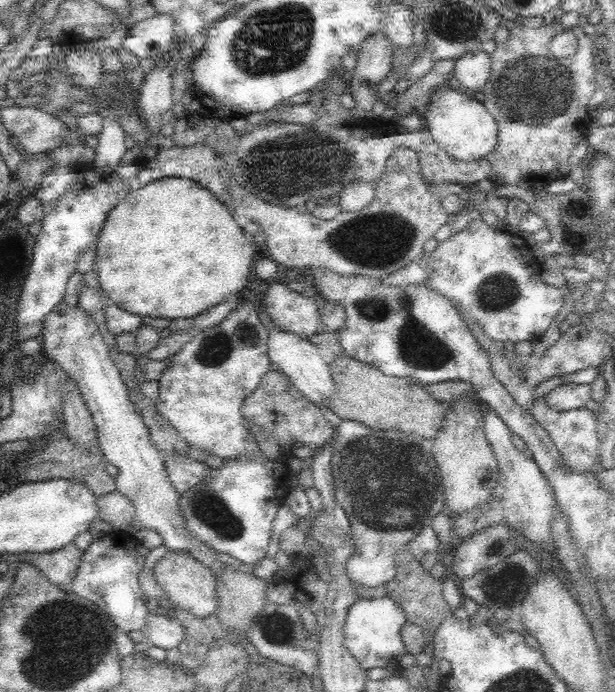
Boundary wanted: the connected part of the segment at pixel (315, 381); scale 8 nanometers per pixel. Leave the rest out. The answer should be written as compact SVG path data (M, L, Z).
M270 322L269 325L271 326L268 327L267 354L272 366L278 367L278 370L288 377L296 390L310 402L320 404L320 408L326 406L328 398L334 390L334 379L332 379L330 365L322 359L322 356L318 353L318 348L308 339L300 339L300 336L280 329L279 326L274 325L274 322Z

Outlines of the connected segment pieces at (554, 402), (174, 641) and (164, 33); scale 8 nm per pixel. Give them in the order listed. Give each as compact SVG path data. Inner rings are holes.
M564 382L544 396L549 408L561 412L586 407L588 400L591 400L590 384Z
M148 615L146 626L141 631L149 646L158 646L166 651L178 647L185 638L185 626L170 615Z
M157 13L149 19L130 25L122 45L137 56L140 64L147 69L174 53L174 25L172 16Z

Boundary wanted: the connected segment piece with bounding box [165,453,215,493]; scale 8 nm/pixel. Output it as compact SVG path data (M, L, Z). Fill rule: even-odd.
M169 453L165 457L167 461L166 468L171 483L180 493L200 484L215 471L214 468L207 466L204 461L190 459L186 455Z

